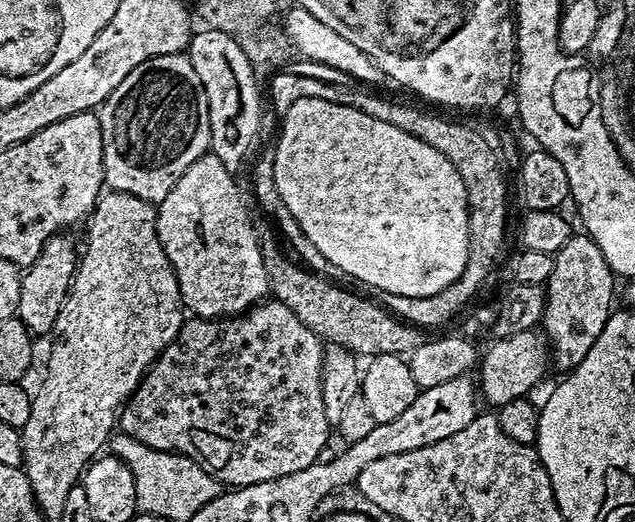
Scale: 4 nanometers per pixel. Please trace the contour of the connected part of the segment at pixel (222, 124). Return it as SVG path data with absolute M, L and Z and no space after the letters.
M208 27L207 32L196 31L189 45L189 55L205 86L209 102L209 126L211 127L210 151L232 174L247 172L247 159L259 144L259 123L263 120L263 104L259 101L259 84L251 57L243 50L236 37Z

